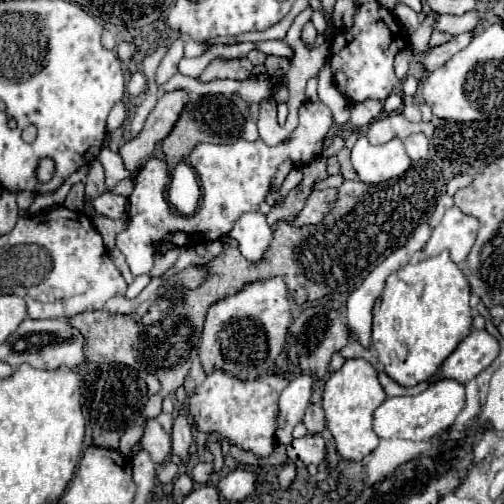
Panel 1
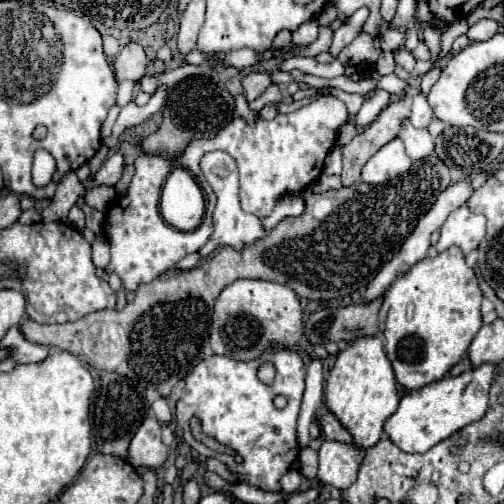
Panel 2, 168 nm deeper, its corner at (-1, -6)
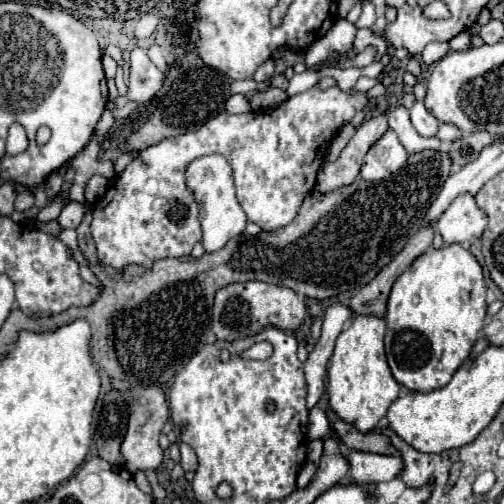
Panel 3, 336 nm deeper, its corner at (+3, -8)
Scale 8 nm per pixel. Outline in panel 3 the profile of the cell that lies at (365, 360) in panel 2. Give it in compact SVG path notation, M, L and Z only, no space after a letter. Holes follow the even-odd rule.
M353 316L349 326L339 334L329 360L329 404L333 412L353 422L359 432L369 432L387 414L387 408L399 396L399 382L393 378L385 356L385 320L379 316Z

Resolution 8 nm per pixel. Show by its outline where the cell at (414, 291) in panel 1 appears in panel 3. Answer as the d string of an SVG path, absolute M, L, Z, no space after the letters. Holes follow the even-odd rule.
M461 244L428 248L399 276L385 314L385 350L399 384L415 392L431 392L451 380L485 326L485 292L481 264Z

